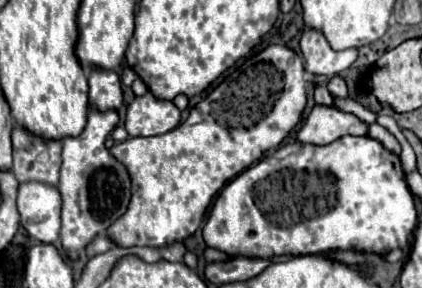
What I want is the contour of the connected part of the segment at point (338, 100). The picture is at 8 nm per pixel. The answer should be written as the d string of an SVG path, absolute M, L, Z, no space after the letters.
M332 97L332 99L334 99L334 105L336 105L336 107L344 109L344 111L348 111L348 113L356 113L360 119L364 119L364 121L368 121L368 123L374 123L376 113L364 109L358 101L354 101L354 99L350 99L350 97L344 97L344 99L342 99L342 97Z

